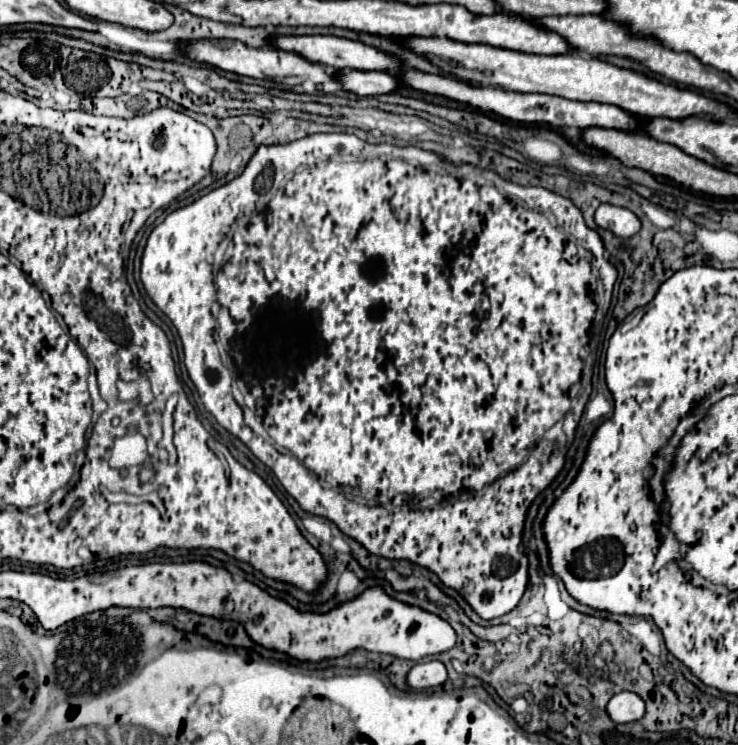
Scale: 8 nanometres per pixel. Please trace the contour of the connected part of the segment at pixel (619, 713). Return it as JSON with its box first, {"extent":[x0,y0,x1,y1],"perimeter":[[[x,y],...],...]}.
{"extent":[607,691,645,723],"perimeter":[[[623,691],[611,697],[611,701],[607,703],[607,715],[611,717],[611,721],[615,723],[631,723],[631,721],[639,721],[645,713],[645,703],[639,695],[631,693],[631,691]]]}

